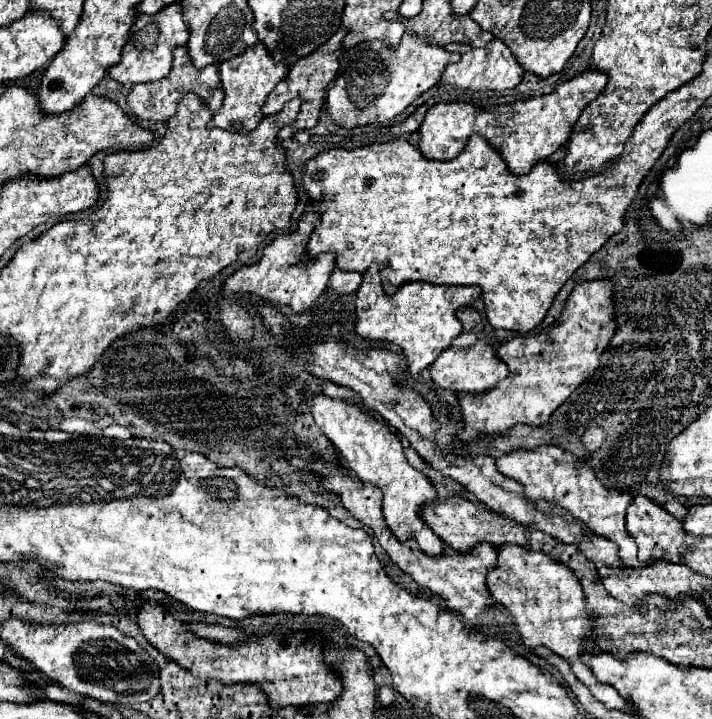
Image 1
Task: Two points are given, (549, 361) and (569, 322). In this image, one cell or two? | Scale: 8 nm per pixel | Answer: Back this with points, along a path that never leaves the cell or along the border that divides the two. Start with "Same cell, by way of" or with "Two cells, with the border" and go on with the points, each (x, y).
Same cell, by way of (558, 352), (576, 335)

